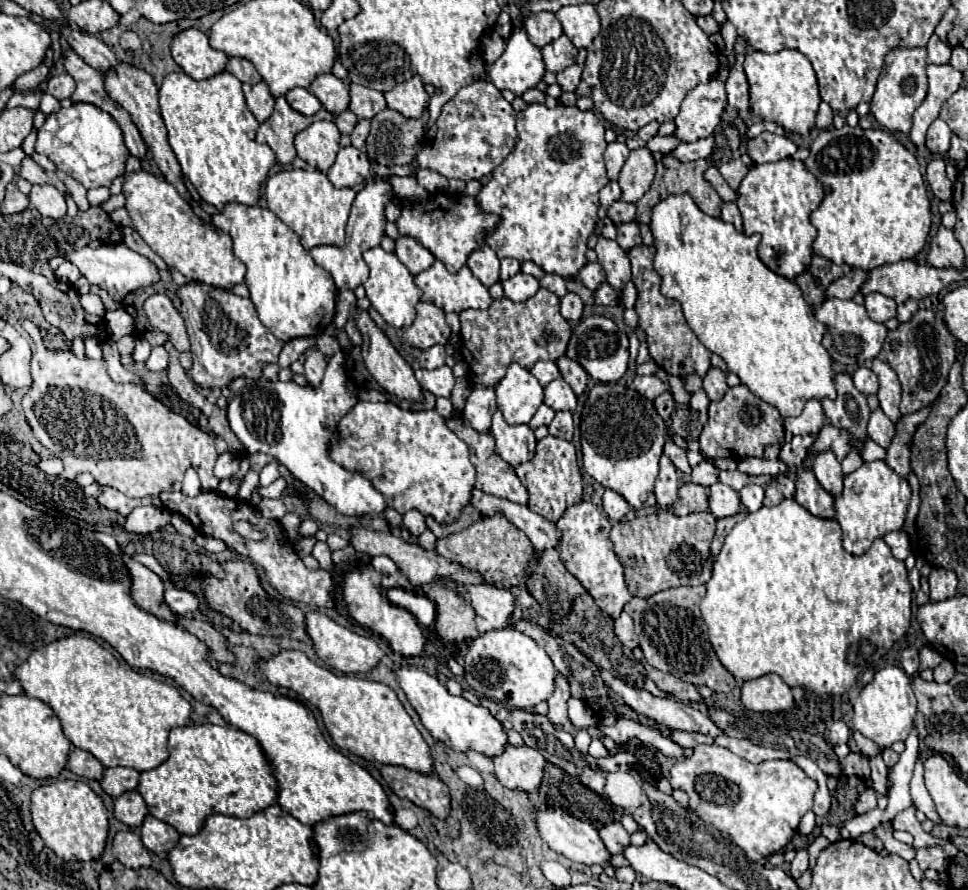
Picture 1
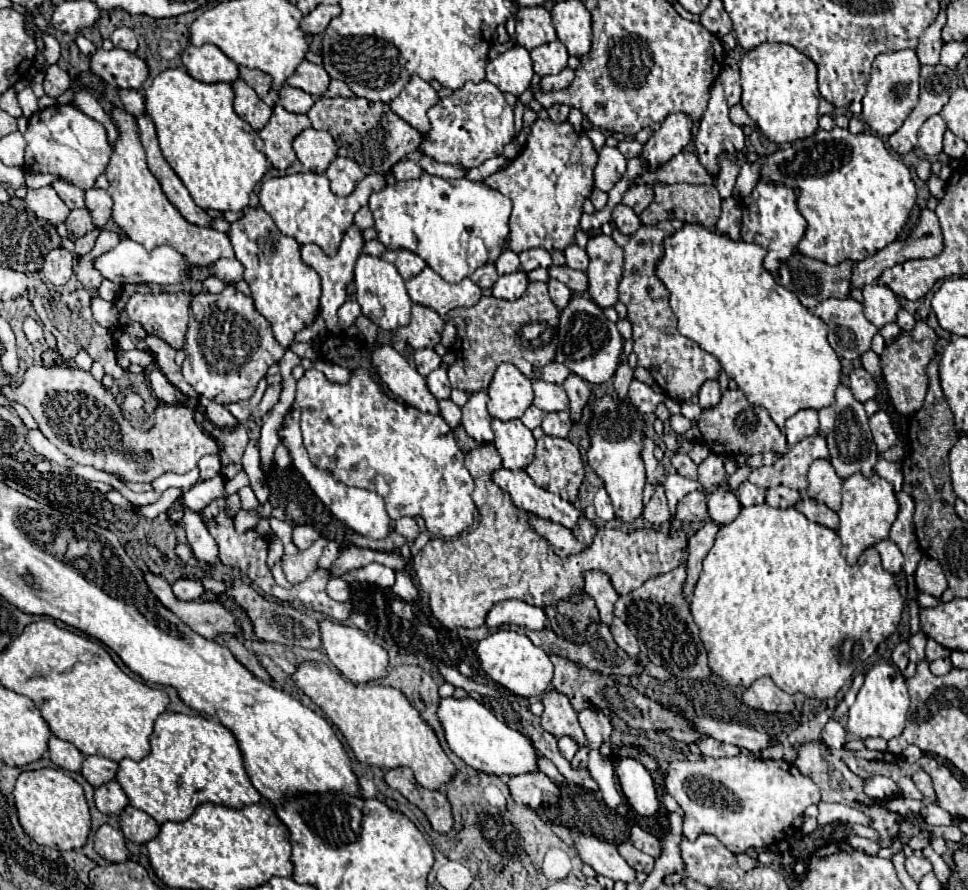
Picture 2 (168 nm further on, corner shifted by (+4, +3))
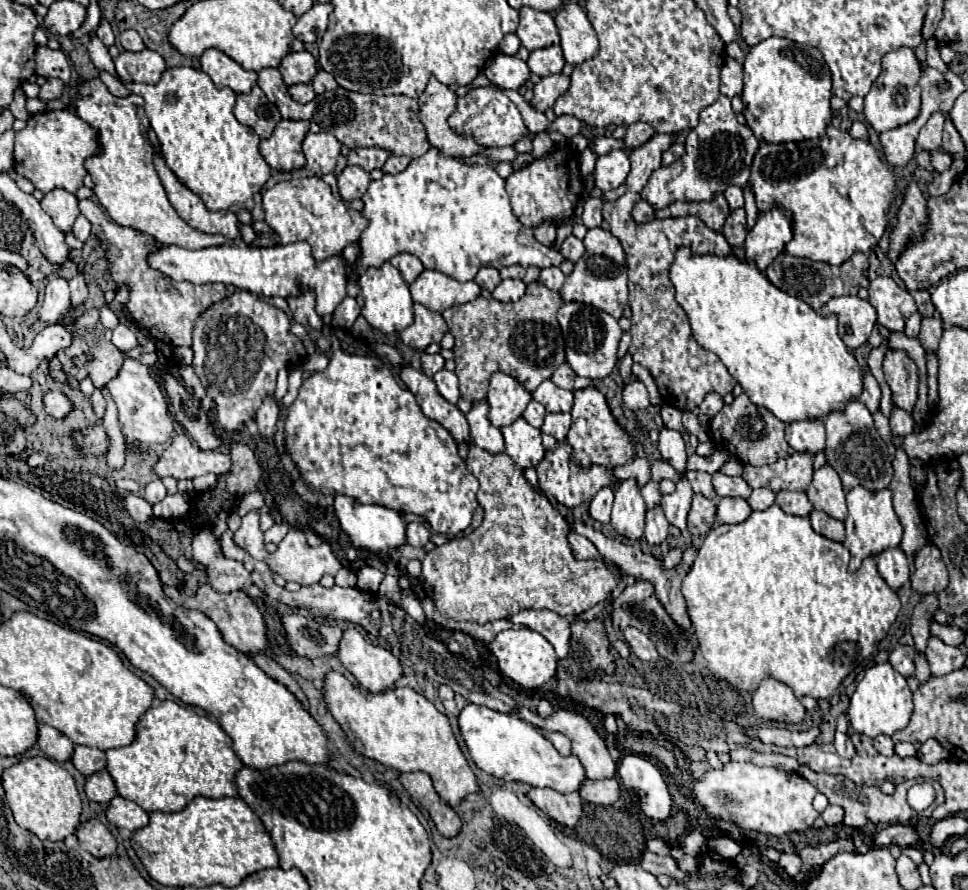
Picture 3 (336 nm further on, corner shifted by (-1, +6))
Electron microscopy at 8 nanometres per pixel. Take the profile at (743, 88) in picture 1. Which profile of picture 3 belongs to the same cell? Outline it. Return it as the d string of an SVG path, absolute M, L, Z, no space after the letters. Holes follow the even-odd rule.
M726 59L724 67L722 67L722 79L720 79L720 93L726 97L734 97L742 93L742 77L744 77L744 69L736 59Z

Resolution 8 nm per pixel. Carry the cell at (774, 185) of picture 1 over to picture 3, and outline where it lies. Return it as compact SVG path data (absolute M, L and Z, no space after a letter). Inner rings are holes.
M774 209L760 213L756 225L750 229L744 243L744 259L756 263L764 273L766 267L784 251L784 245L792 239L792 221L786 211Z

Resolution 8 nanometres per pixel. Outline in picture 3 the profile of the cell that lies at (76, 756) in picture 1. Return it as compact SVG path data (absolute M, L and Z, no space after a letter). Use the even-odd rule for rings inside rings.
M38 723L38 741L36 743L46 753L46 757L50 757L54 761L68 761L72 757L74 743L50 725Z

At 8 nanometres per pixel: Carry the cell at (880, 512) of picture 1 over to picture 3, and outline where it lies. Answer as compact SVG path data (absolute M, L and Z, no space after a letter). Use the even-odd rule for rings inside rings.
M854 487L852 491L846 493L846 505L848 505L848 517L844 521L844 525L846 525L844 547L852 555L848 571L856 571L866 557L874 557L874 555L882 553L884 549L892 549L892 547L900 545L902 525L894 513L890 489L872 493L872 491L866 491L864 487Z

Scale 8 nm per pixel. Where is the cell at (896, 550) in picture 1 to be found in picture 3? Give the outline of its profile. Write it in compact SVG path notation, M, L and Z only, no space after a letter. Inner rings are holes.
M886 549L874 557L878 573L890 589L898 591L908 581L908 559L902 549Z

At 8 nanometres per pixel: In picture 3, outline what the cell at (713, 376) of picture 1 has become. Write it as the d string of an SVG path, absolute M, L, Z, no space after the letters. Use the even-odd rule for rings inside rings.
M708 393L708 395L704 397L702 405L700 405L700 413L702 413L702 415L706 415L708 419L712 419L712 417L722 409L722 407L724 407L722 397L720 397L720 395L716 395L716 393Z

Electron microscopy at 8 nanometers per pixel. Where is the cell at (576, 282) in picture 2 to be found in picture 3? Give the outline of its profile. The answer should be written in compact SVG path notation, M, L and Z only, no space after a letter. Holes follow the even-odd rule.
M430 147L428 153L424 153L418 159L412 159L410 165L396 175L384 175L380 181L370 181L368 191L362 197L364 209L362 217L368 219L368 227L358 239L360 253L356 259L356 265L352 267L348 275L348 297L356 297L360 293L358 277L368 267L380 267L384 261L392 259L398 253L410 253L416 255L424 269L440 271L456 281L472 281L482 267L510 267L510 265L522 265L522 267L550 267L558 265L562 261L562 255L542 243L536 241L534 229L524 227L518 217L512 213L508 193L504 189L504 179L496 173L492 165L466 165L462 159L446 157L440 149Z

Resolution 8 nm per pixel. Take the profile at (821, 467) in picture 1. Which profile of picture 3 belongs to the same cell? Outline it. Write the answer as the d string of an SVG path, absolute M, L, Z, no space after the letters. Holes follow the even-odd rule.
M828 465L820 467L818 471L814 471L814 479L806 491L810 503L814 505L814 509L824 511L826 515L844 521L848 515L846 509L846 499L844 499L844 489L840 485L840 477L836 475L836 471Z

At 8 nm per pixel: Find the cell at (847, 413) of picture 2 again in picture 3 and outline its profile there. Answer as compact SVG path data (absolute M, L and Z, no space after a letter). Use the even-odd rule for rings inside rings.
M850 401L844 411L834 411L826 417L826 461L836 469L842 479L844 491L852 487L864 487L868 491L882 491L890 485L894 477L888 447L874 427L872 413L860 403Z

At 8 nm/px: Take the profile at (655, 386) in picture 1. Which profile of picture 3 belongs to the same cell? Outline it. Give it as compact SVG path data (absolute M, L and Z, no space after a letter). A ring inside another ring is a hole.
M632 381L624 387L622 391L622 403L624 407L628 407L630 411L640 411L640 409L646 409L650 405L648 401L648 391L644 387L642 381Z

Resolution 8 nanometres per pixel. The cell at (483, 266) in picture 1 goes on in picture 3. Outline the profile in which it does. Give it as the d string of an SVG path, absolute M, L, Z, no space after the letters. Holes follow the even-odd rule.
M482 267L480 271L478 271L478 275L474 277L474 281L482 287L482 289L486 289L486 291L492 291L502 279L500 279L500 273L498 273L498 269L492 269L492 267Z

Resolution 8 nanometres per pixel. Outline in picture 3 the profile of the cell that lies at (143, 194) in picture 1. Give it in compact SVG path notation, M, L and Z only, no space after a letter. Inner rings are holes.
M100 77L86 79L78 85L76 115L98 133L96 139L100 145L100 153L84 161L84 167L88 169L94 181L92 191L98 203L118 225L148 233L162 245L178 245L184 249L204 249L204 247L228 243L228 239L224 239L222 235L208 235L192 229L188 223L184 223L184 219L178 217L178 213L170 205L152 163L154 149L144 131L148 123L144 119L142 105L144 105L144 99L136 93L128 97L112 95Z

